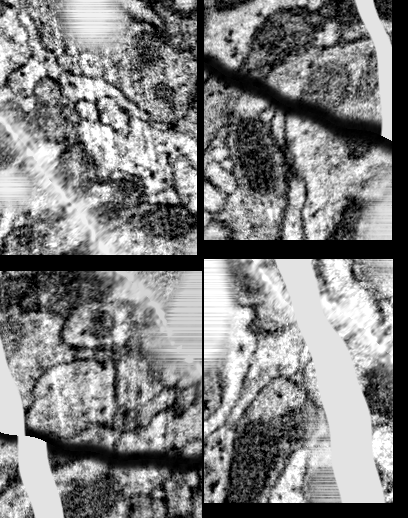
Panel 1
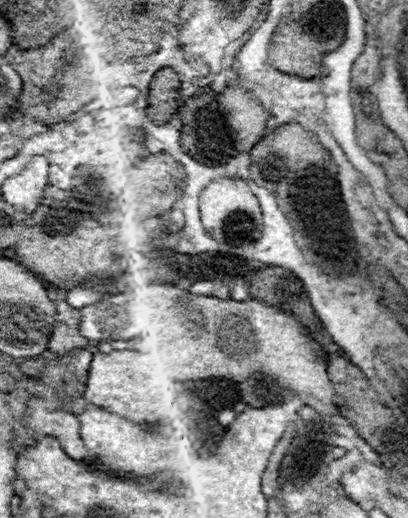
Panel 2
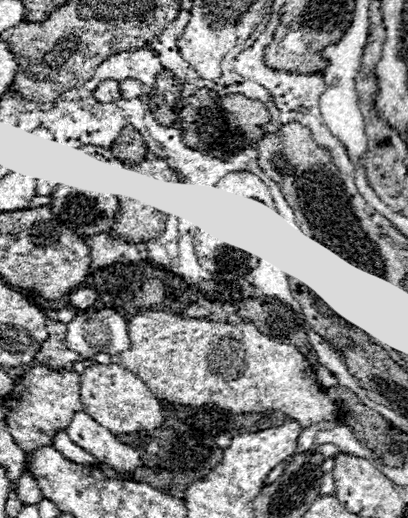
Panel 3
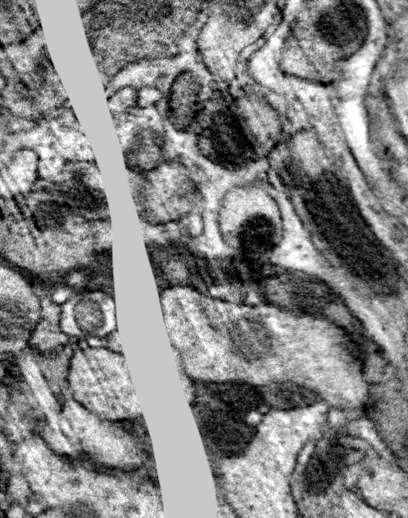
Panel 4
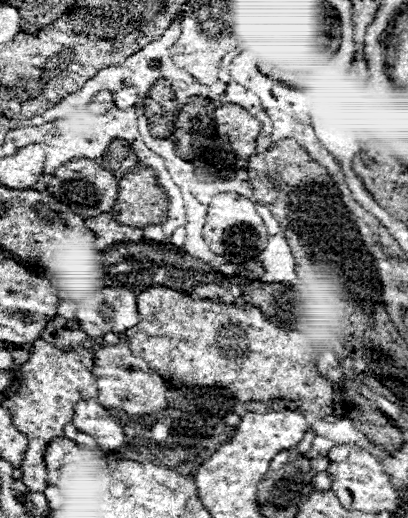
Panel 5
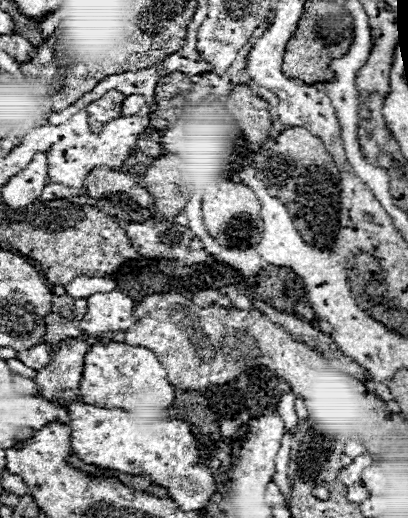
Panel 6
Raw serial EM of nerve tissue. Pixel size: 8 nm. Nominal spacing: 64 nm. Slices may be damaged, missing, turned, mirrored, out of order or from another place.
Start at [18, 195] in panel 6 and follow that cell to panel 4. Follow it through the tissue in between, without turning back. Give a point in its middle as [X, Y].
[16, 179]

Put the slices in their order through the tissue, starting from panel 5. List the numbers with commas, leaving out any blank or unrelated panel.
5, 3, 4, 2, 1, 6

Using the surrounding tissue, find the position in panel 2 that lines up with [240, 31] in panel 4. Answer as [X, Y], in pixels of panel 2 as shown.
[224, 27]

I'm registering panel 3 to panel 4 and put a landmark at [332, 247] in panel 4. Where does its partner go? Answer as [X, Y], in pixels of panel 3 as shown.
[320, 236]

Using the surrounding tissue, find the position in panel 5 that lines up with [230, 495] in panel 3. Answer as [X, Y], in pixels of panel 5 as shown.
[239, 474]

